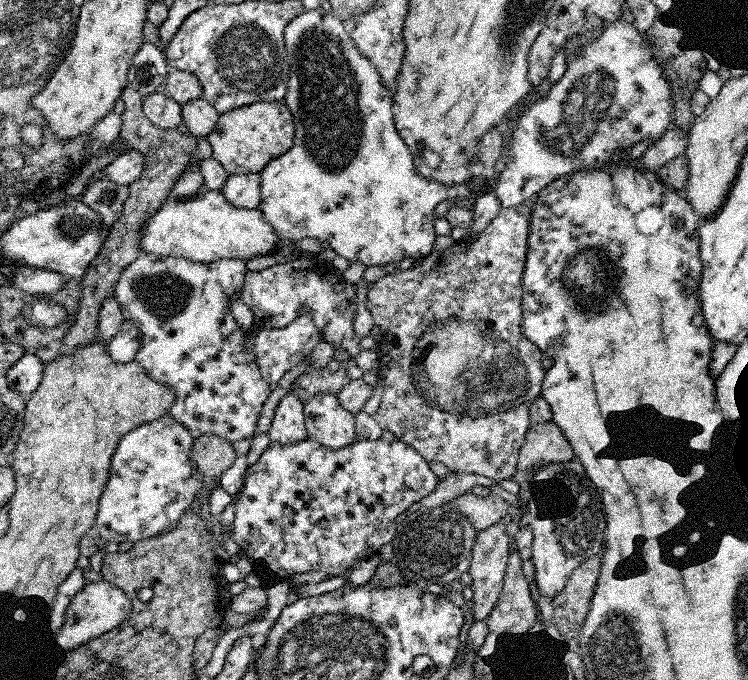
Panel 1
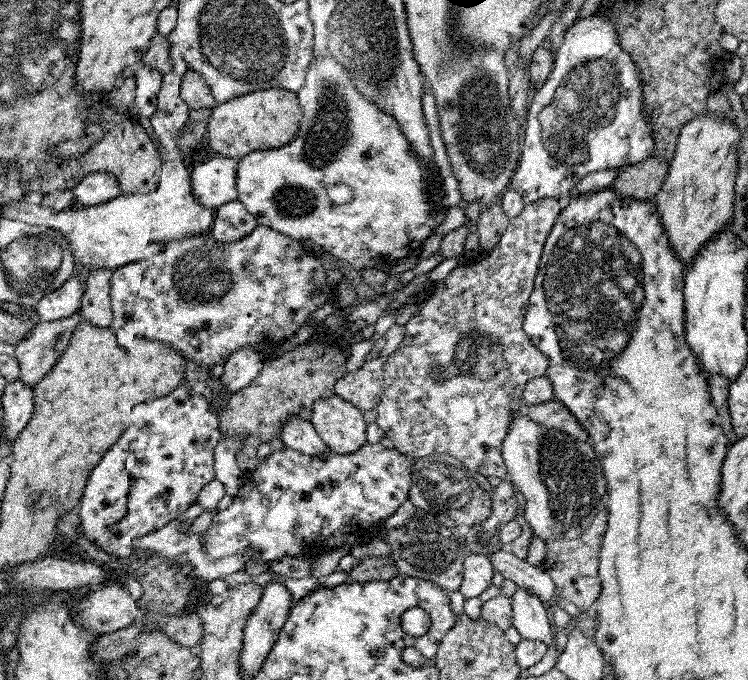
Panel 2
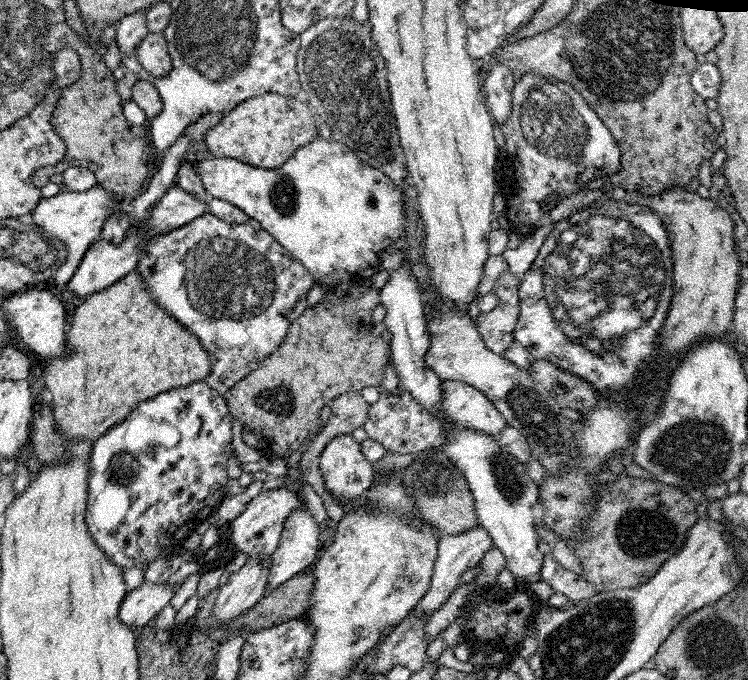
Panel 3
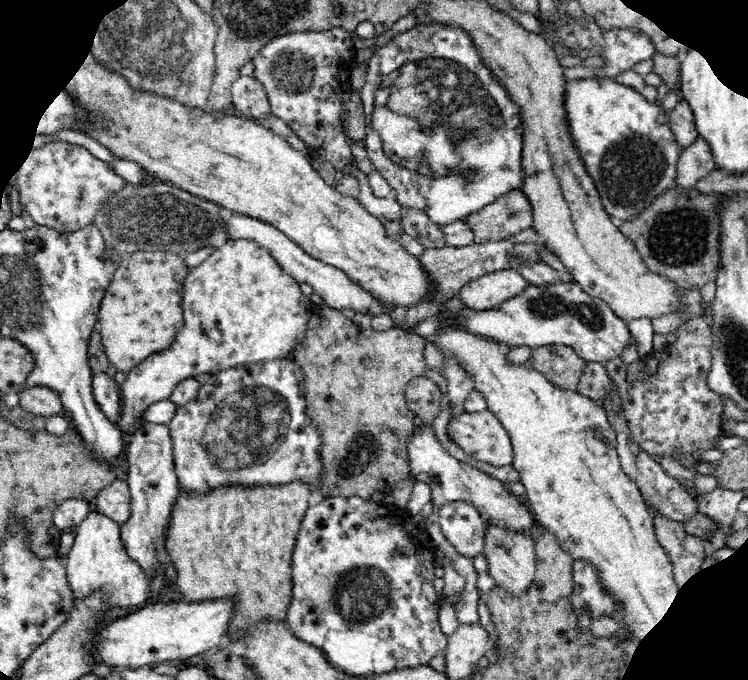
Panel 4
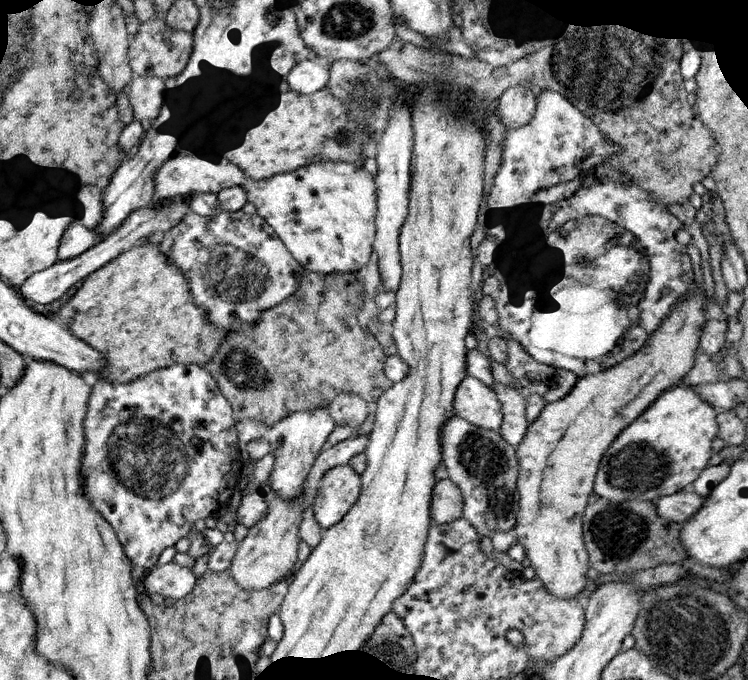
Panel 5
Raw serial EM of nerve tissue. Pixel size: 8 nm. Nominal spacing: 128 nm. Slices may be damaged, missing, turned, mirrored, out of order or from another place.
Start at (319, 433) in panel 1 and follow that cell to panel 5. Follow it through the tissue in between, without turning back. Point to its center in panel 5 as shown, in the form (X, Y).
(341, 487)

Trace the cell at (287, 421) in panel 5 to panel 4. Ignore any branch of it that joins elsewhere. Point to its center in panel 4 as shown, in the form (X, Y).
(450, 479)

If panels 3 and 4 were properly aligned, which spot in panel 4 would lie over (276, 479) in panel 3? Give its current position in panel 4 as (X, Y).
(442, 490)

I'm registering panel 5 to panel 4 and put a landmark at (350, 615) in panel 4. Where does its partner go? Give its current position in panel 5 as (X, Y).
(129, 459)

